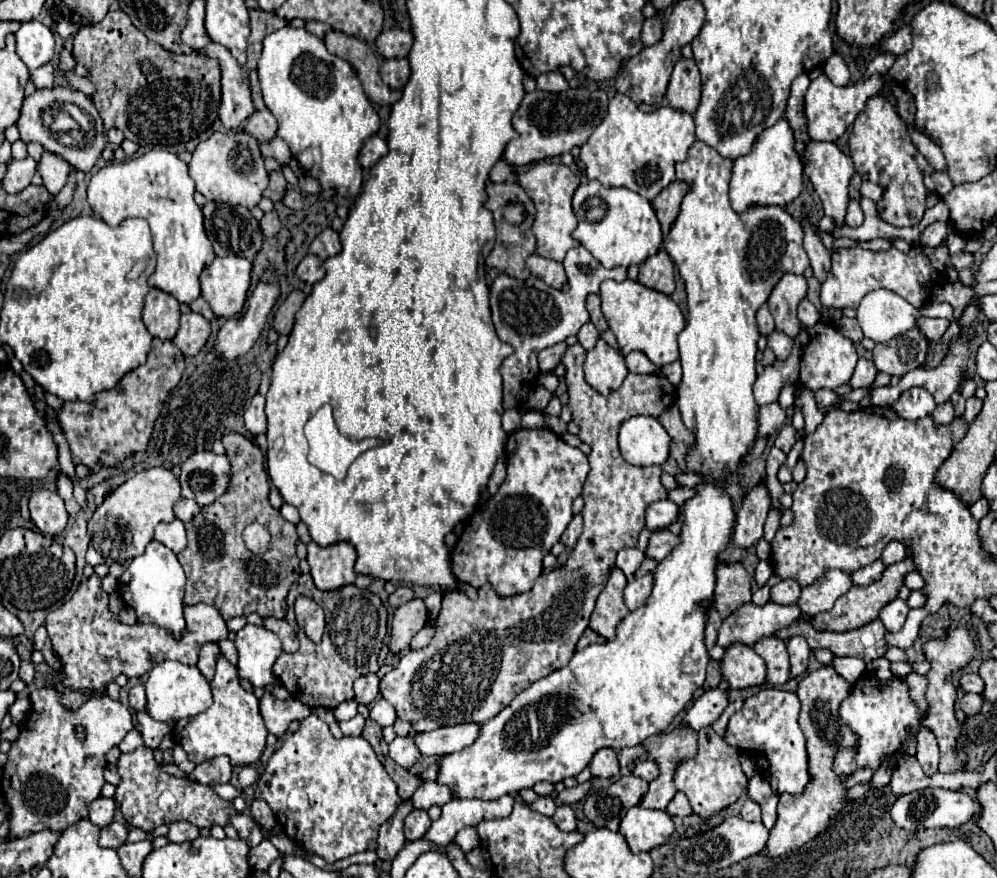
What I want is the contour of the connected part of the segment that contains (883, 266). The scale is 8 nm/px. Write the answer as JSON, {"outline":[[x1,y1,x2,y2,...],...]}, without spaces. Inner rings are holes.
{"outline":[[916,245,908,253,902,253,896,247,892,247,886,253,874,253,874,251,866,251,866,249,838,249,836,253,832,253,832,269,830,269,826,281,822,283,820,299,822,299,824,307,836,307,836,309,854,307,856,309,866,293,876,291,876,289,888,289,888,291,894,291,900,297,904,297,910,305,922,307,926,303,928,295,936,289,936,285,942,283,944,273,950,265,954,265,958,269,960,281,964,285,972,285,972,281,974,281,972,259,974,259,972,253,950,255,946,245,940,245,936,249,924,247,924,251,920,245]]}

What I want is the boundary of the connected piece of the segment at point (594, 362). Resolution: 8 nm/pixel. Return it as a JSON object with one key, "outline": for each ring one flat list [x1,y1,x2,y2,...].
{"outline":[[598,339,596,347,588,351,584,361,584,375,586,383,602,395,616,391,628,375,628,367,624,357,610,347,604,339]]}

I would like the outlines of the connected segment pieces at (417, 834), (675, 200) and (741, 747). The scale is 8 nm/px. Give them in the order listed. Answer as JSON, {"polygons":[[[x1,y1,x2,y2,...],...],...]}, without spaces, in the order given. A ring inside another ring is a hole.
{"polygons":[[[414,809,406,819,404,819,404,835,408,841,416,841,422,839,424,833,428,831,430,825,430,817,424,809]],[[674,181,672,185,668,185,668,189,664,189,654,201,652,201,652,207,658,215,658,221,662,225,662,233,668,235,672,223,676,221,676,215,680,211,680,201,684,199,684,193,688,191,690,187,686,183,680,183,680,181]],[[762,689,760,693,748,697,738,713,728,721,724,739,728,745,736,747,742,753,754,753,758,771,768,779,774,791,778,793,802,793,808,783,808,753,806,739,798,727,800,701,794,693,782,689]]]}

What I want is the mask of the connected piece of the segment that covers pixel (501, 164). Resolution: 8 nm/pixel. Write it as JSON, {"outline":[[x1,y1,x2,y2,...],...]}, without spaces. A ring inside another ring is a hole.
{"outline":[[500,159,500,161,492,167,492,171,490,171,490,179,492,179,494,183,502,183,502,181,506,181,506,179,510,177,512,171,514,171,512,165,510,165,506,159]]}

